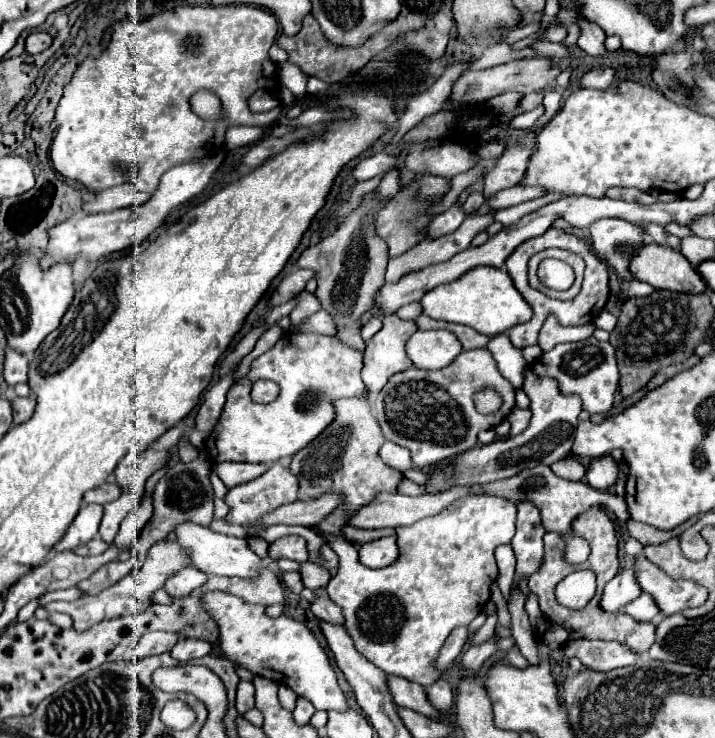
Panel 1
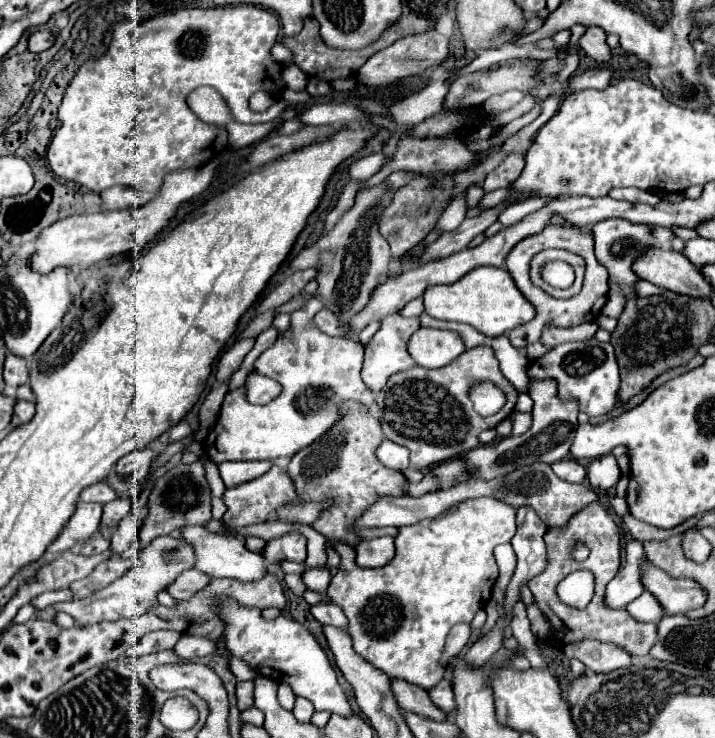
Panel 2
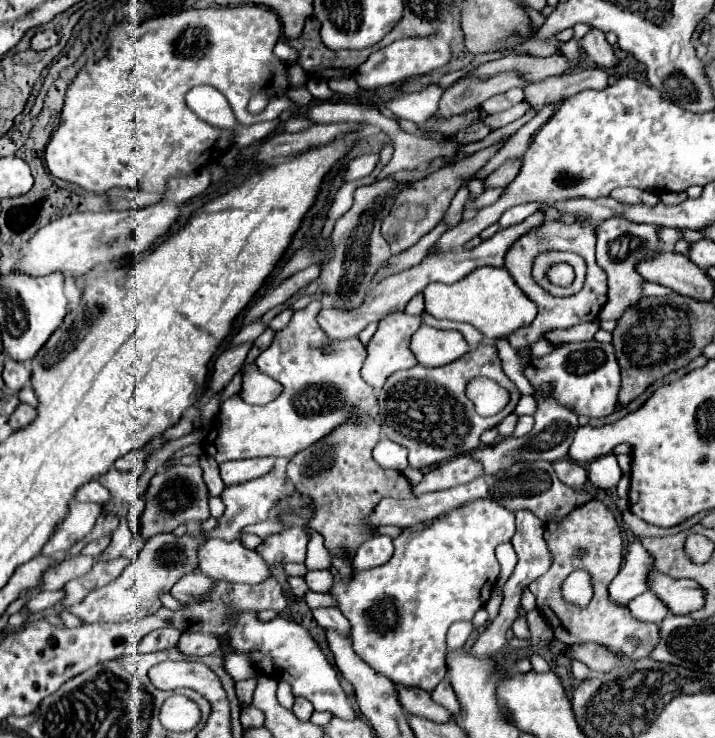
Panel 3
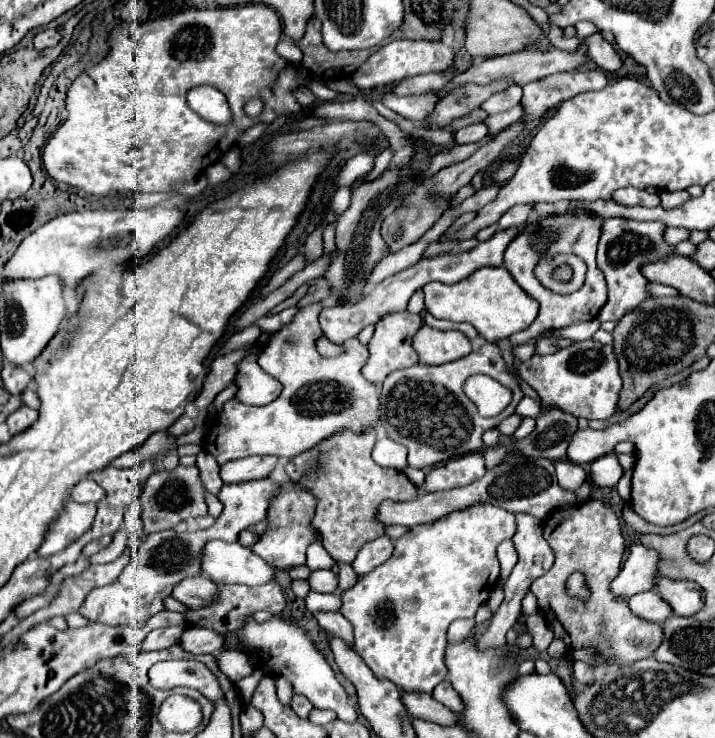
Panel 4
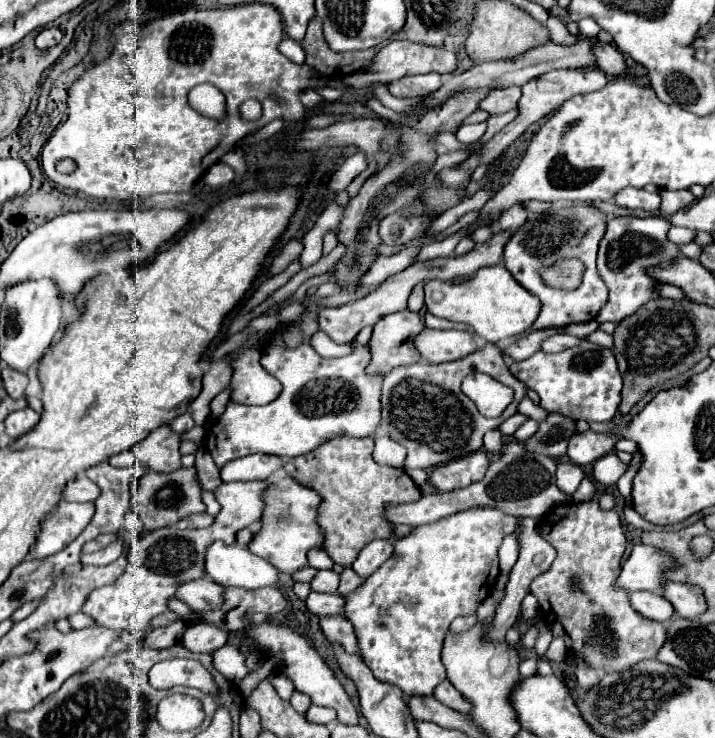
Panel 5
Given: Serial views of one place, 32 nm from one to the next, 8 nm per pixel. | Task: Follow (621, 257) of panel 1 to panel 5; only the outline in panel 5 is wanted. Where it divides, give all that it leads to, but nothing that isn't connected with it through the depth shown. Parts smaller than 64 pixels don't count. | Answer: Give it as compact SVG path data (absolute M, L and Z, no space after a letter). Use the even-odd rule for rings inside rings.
M662 190L662 210L660 216L650 218L636 218L636 216L618 216L608 220L608 228L604 234L604 240L600 242L598 250L598 274L604 280L604 284L610 290L608 304L600 310L596 316L596 322L622 322L624 318L632 316L640 306L644 306L650 300L658 298L658 292L654 290L656 280L648 276L648 268L652 266L666 266L680 258L680 248L668 240L670 230L670 216L688 206L694 200L690 190Z

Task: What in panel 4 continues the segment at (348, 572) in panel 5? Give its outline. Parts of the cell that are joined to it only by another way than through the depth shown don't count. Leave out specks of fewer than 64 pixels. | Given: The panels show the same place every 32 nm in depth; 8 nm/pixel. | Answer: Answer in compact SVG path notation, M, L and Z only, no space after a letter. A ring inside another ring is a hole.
M340 566L340 574L338 576L342 580L342 590L348 590L358 582L358 576L350 566Z

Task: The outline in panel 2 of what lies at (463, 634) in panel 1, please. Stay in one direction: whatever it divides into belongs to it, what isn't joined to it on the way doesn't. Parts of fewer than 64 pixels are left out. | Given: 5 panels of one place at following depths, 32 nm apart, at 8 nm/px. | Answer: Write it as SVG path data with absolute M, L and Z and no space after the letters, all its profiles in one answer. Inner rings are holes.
M454 624L450 628L448 640L446 640L446 648L444 648L444 666L448 666L448 660L456 654L460 654L470 638L470 624Z

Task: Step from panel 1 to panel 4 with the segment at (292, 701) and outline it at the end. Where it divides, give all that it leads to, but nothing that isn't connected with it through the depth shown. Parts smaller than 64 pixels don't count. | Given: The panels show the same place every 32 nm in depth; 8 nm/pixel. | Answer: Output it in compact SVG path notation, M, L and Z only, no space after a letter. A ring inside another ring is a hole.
M276 676L274 678L274 684L276 684L276 690L278 690L278 698L280 698L280 702L282 704L290 704L290 700L292 700L292 684L286 680L286 678L282 678L282 676Z

